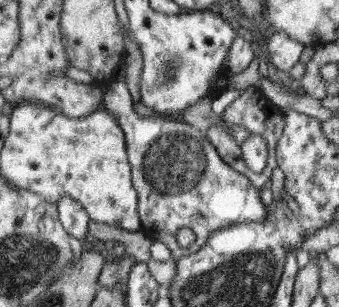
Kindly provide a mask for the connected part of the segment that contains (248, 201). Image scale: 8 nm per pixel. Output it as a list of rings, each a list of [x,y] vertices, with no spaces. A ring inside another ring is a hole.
[[[126,79],[115,82],[108,87],[104,97],[106,112],[110,112],[122,130],[127,134],[127,147],[129,147],[129,159],[131,166],[131,181],[137,191],[138,214],[141,220],[143,235],[147,235],[153,242],[161,241],[171,251],[171,257],[175,260],[192,255],[206,243],[211,234],[218,229],[231,228],[233,225],[243,222],[265,221],[267,207],[264,207],[259,197],[260,191],[255,189],[251,182],[242,176],[242,173],[230,168],[218,154],[215,146],[209,141],[206,133],[200,128],[192,126],[180,118],[168,118],[154,114],[142,117],[134,111],[133,101],[128,91]],[[180,229],[192,229],[196,234],[196,240],[189,247],[181,247],[176,241],[176,232]]]

